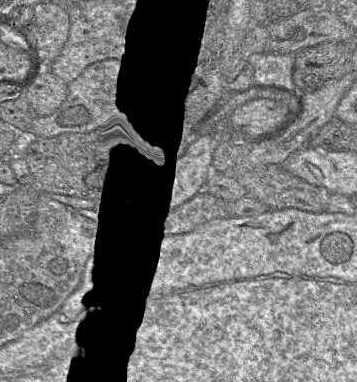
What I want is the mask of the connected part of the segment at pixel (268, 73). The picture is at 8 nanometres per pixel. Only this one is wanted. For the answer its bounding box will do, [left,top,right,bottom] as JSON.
[246,52,298,89]

